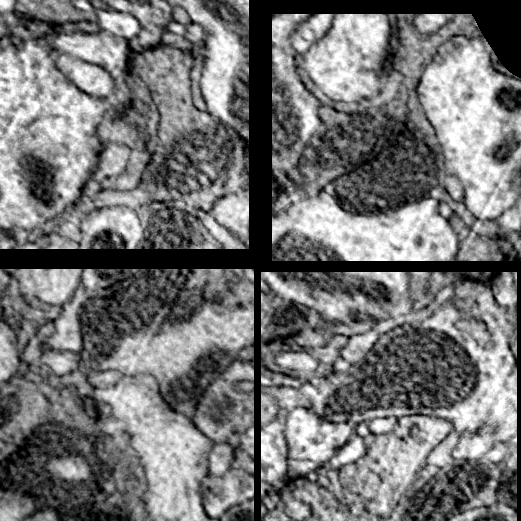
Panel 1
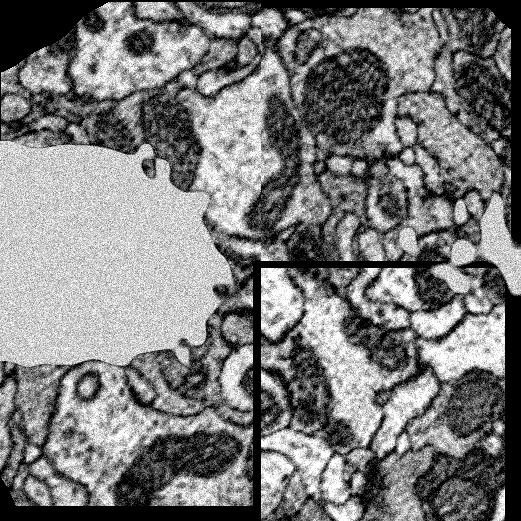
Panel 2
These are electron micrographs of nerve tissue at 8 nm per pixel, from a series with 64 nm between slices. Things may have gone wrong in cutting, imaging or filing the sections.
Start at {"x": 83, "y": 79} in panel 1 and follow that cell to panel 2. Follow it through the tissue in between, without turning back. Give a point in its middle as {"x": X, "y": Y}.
{"x": 87, "y": 387}

